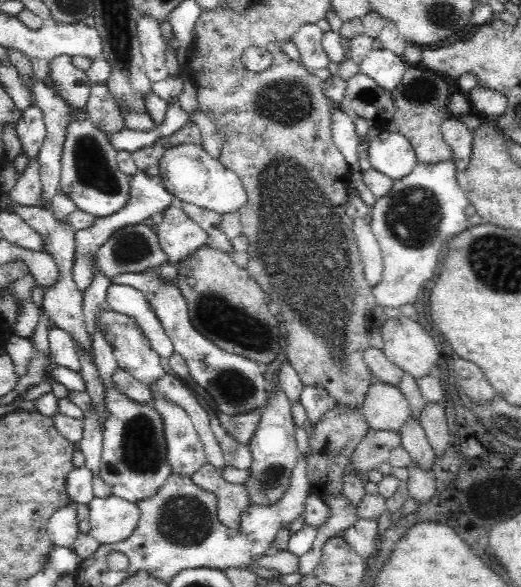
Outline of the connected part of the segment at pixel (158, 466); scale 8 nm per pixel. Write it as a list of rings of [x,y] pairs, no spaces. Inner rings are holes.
[[[99,315],[96,320],[96,329],[92,336],[92,353],[94,356],[93,362],[96,365],[101,381],[105,385],[105,403],[108,404],[107,411],[109,416],[102,425],[102,458],[100,461],[100,478],[111,488],[113,495],[123,498],[131,503],[139,503],[145,499],[151,499],[157,495],[157,490],[165,484],[172,476],[171,468],[167,463],[167,444],[165,435],[162,430],[162,419],[160,414],[154,410],[154,405],[150,402],[138,405],[136,402],[129,400],[124,394],[121,394],[114,388],[111,377],[118,368],[116,358],[113,354],[113,349],[107,341],[107,337],[103,333],[103,329],[99,326]]]

